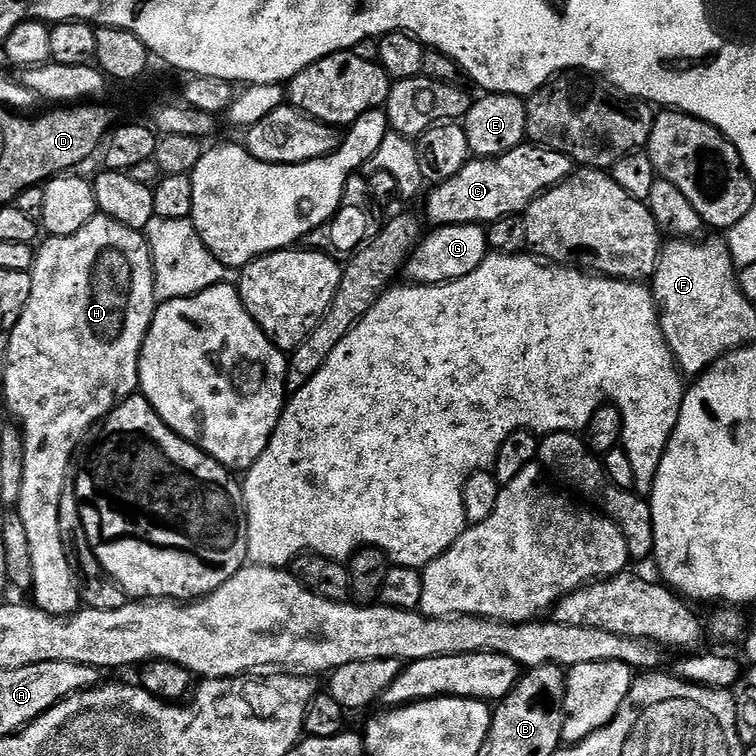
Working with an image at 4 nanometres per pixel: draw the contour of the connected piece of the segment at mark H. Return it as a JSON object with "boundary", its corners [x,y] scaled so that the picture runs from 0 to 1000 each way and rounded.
{"boundary":[[[128,284],[108,304],[91,312],[63,312],[60,323],[54,321],[46,329],[48,345],[42,349],[42,377],[40,378],[40,394],[34,398],[34,410],[29,410],[29,421],[9,440],[11,462],[8,463],[8,479],[3,484],[5,492],[5,529],[16,544],[15,554],[24,558],[24,565],[32,573],[32,604],[34,606],[34,622],[29,626],[29,653],[24,676],[29,692],[34,696],[34,708],[40,716],[40,739],[45,743],[45,770],[40,794],[57,810],[65,810],[67,815],[91,816],[97,810],[106,808],[108,795],[106,792],[106,772],[103,765],[95,758],[93,743],[87,738],[87,728],[82,722],[82,701],[77,701],[77,664],[82,664],[82,643],[91,639],[93,620],[97,618],[95,602],[106,587],[106,581],[123,566],[128,558],[153,538],[156,530],[165,529],[169,524],[181,522],[185,511],[185,464],[188,452],[196,440],[198,426],[204,421],[209,398],[204,389],[204,357],[201,356],[201,337],[196,329],[196,317],[184,302],[161,299],[144,286]]]}

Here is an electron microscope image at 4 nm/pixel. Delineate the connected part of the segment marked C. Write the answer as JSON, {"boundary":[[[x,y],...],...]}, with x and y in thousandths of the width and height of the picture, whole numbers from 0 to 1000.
{"boundary":[[[702,188],[687,190],[680,198],[675,198],[663,206],[647,206],[644,209],[624,209],[601,235],[575,245],[570,250],[561,275],[566,279],[567,298],[581,299],[583,296],[634,296],[644,299],[653,295],[659,288],[671,286],[688,286],[706,267],[709,261],[721,249],[731,249],[735,243],[745,241],[747,235],[757,231],[759,214],[749,204],[734,201],[726,196],[716,196]]]}

